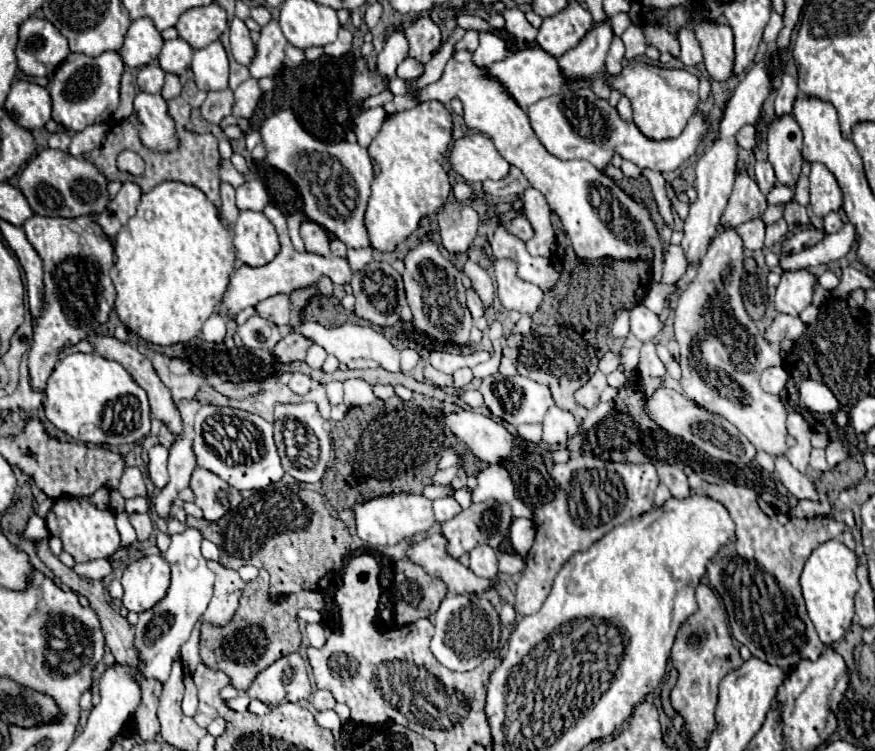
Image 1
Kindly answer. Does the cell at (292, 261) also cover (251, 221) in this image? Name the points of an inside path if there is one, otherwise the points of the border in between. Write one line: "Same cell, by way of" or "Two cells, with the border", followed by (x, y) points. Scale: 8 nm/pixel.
Two cells, with the border (243, 264), (252, 267), (264, 266), (271, 262), (279, 253), (280, 242), (276, 228), (267, 216), (263, 214), (263, 211)

